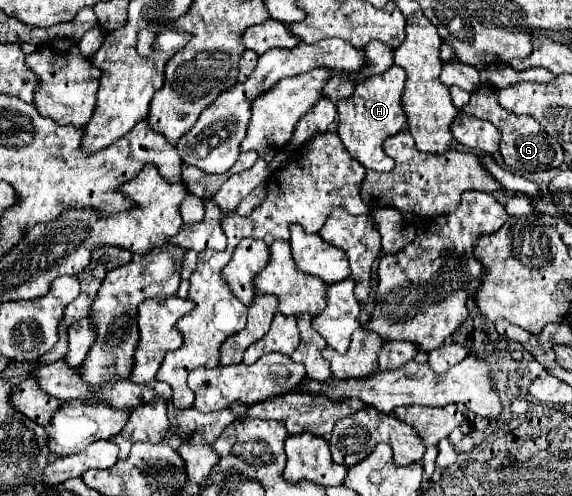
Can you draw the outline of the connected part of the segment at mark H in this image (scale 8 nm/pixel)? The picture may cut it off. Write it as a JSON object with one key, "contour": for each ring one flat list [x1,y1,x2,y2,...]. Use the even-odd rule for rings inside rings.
{"contour":[[391,66,381,76,365,78,355,86,355,94,351,98,337,102,339,124,337,132,347,152,361,162,369,170,389,172,393,168,393,160,383,152,383,140,387,136,399,134,407,128,407,116,401,108,401,94,405,88,405,72,399,66]]}

